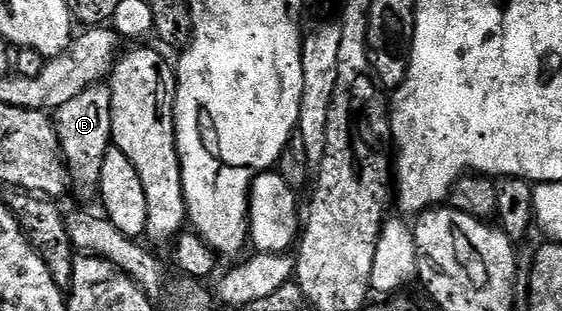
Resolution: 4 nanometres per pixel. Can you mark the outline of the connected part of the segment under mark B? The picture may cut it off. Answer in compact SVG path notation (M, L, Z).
M107 85L87 86L74 96L74 100L62 104L62 108L54 112L60 152L64 156L64 165L68 167L68 180L80 198L95 199L100 188L102 160L106 160L106 152L112 146L111 95Z

